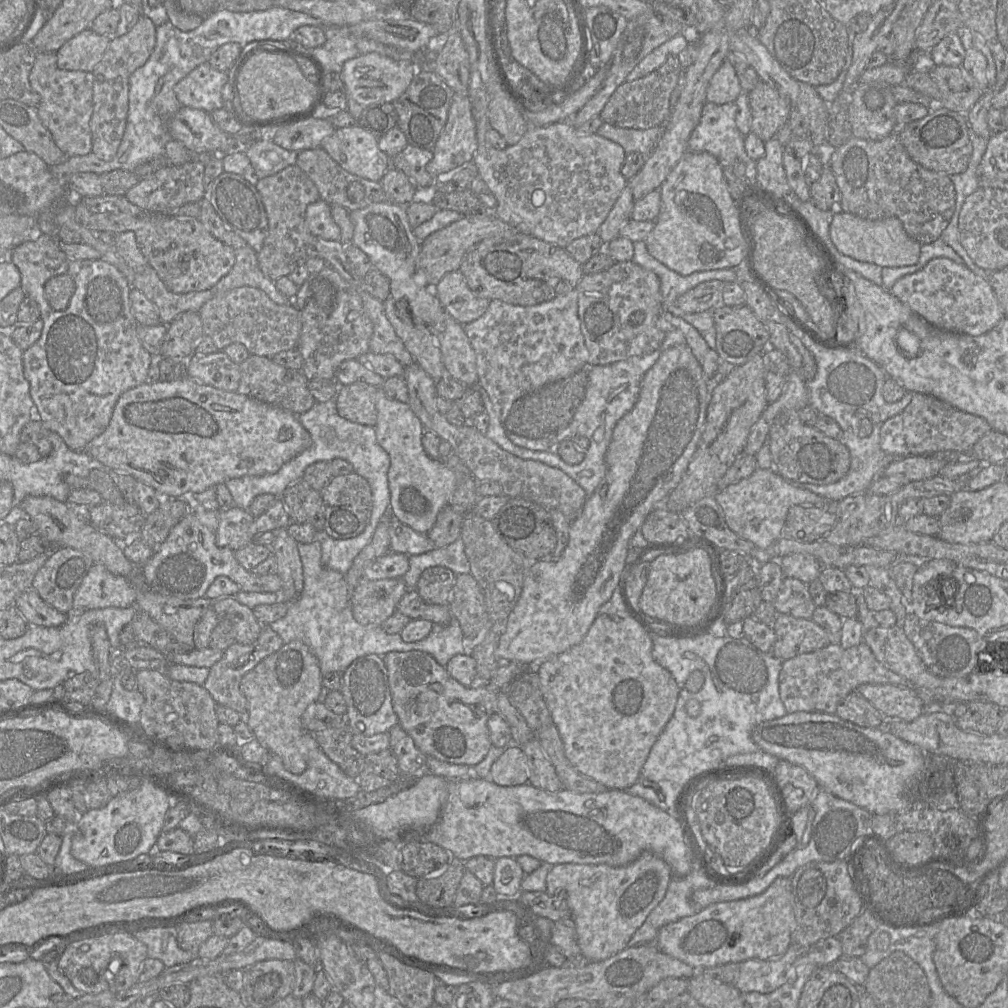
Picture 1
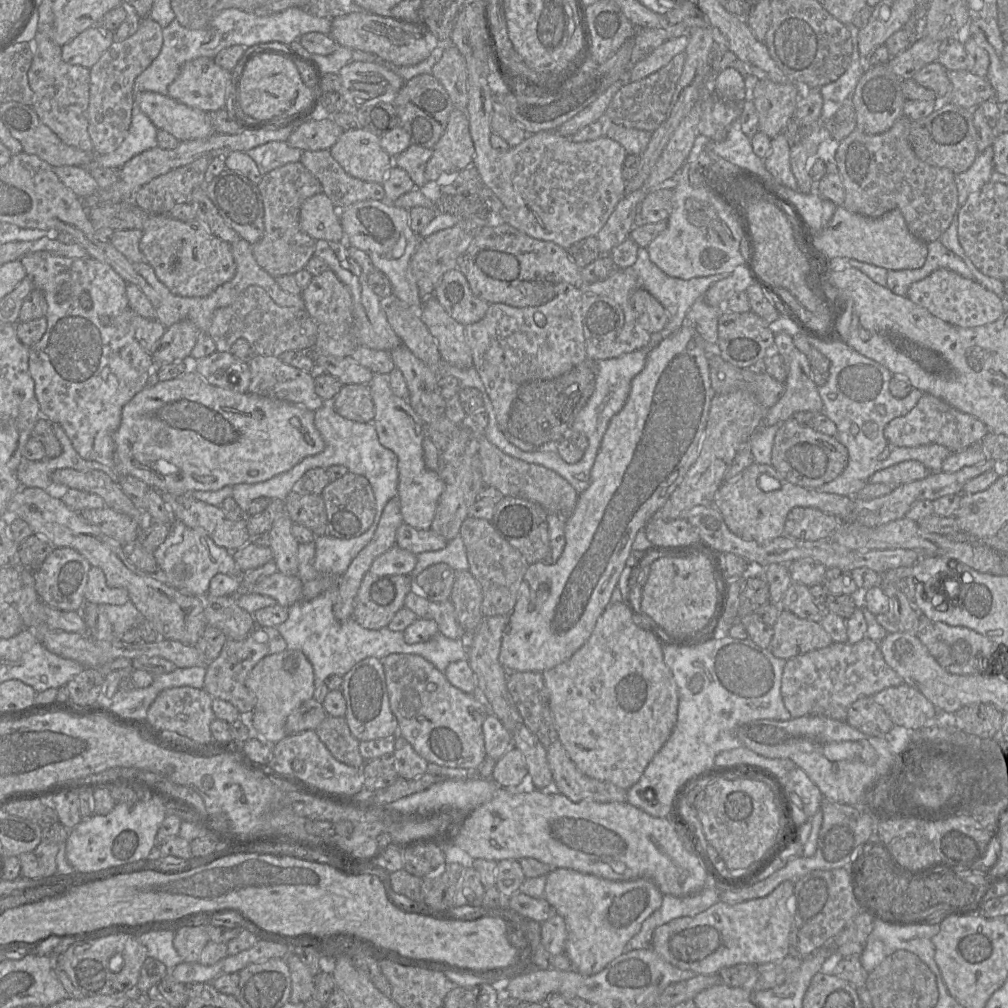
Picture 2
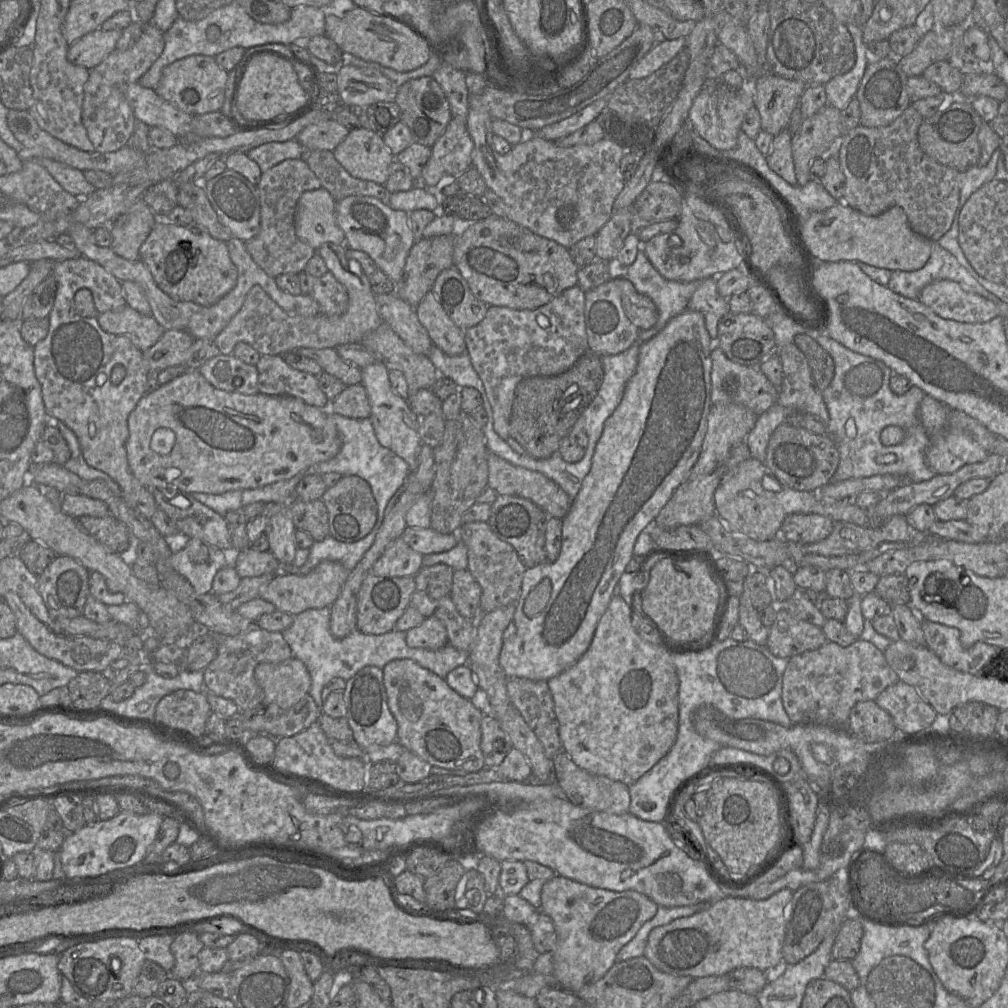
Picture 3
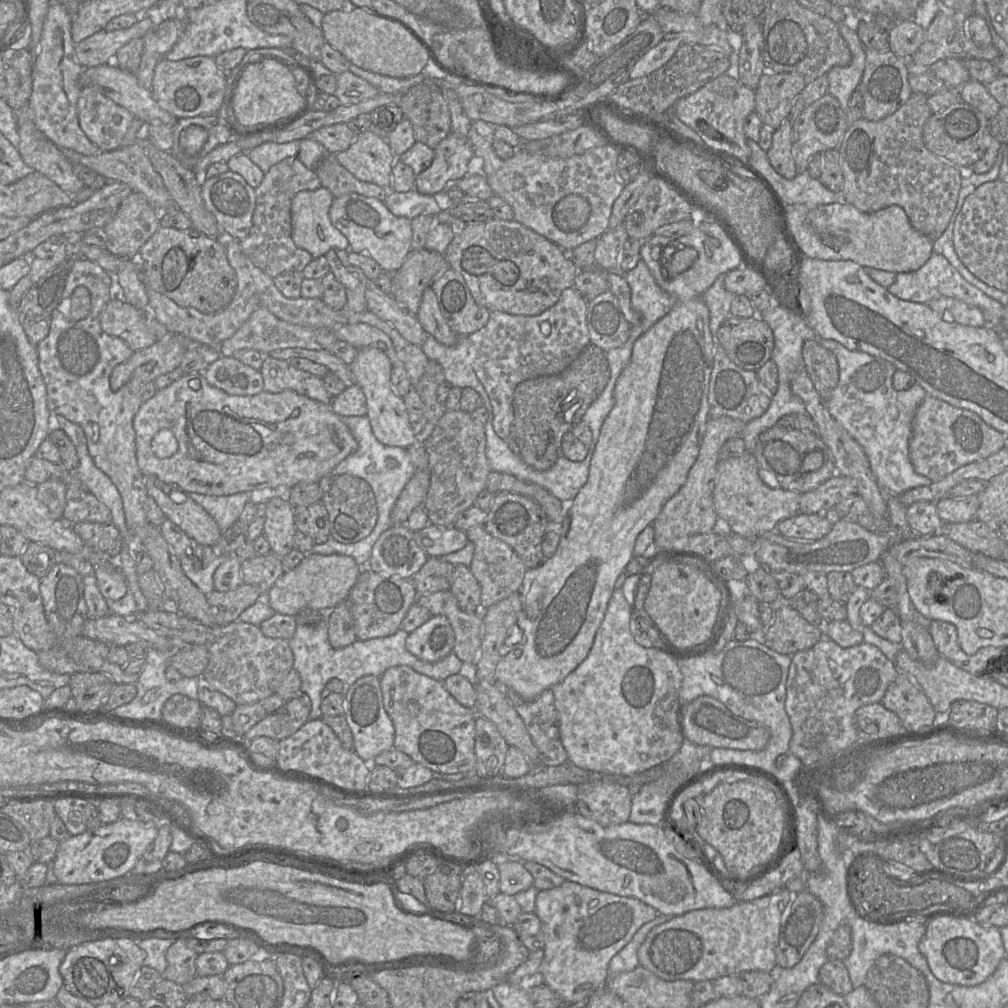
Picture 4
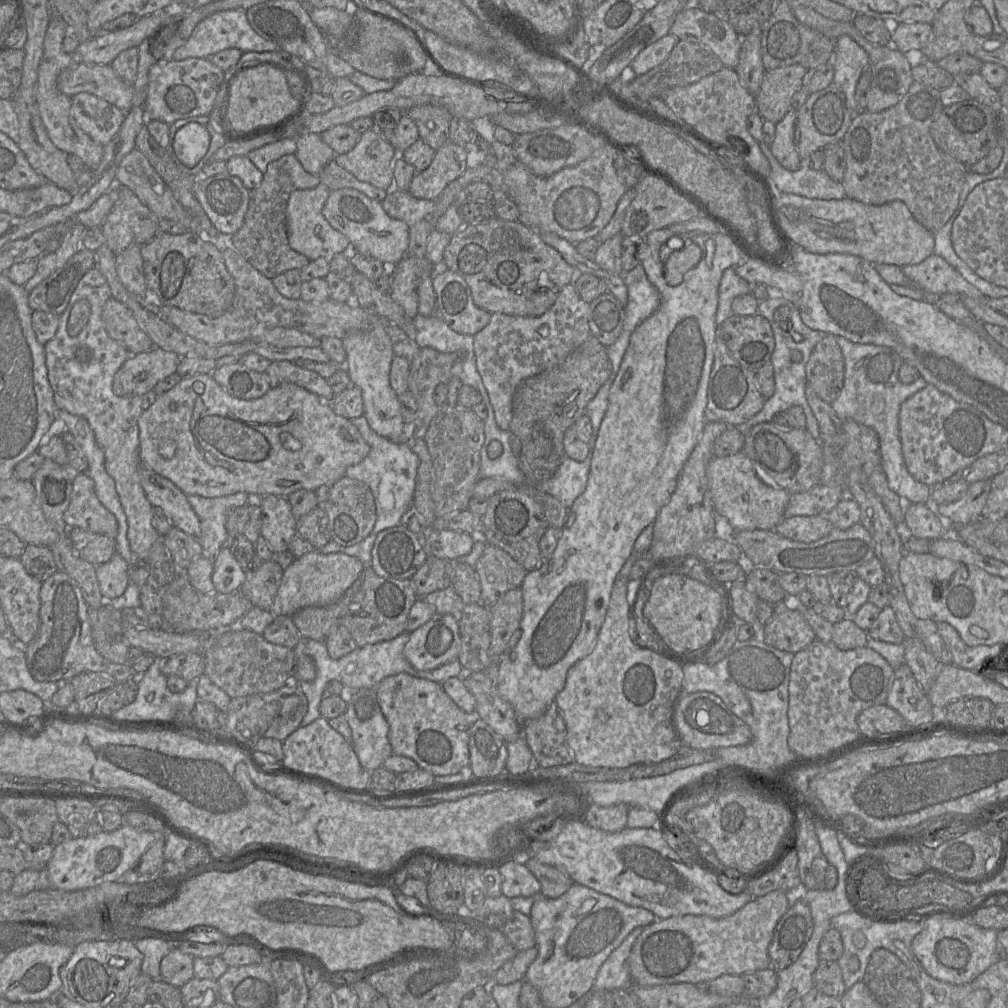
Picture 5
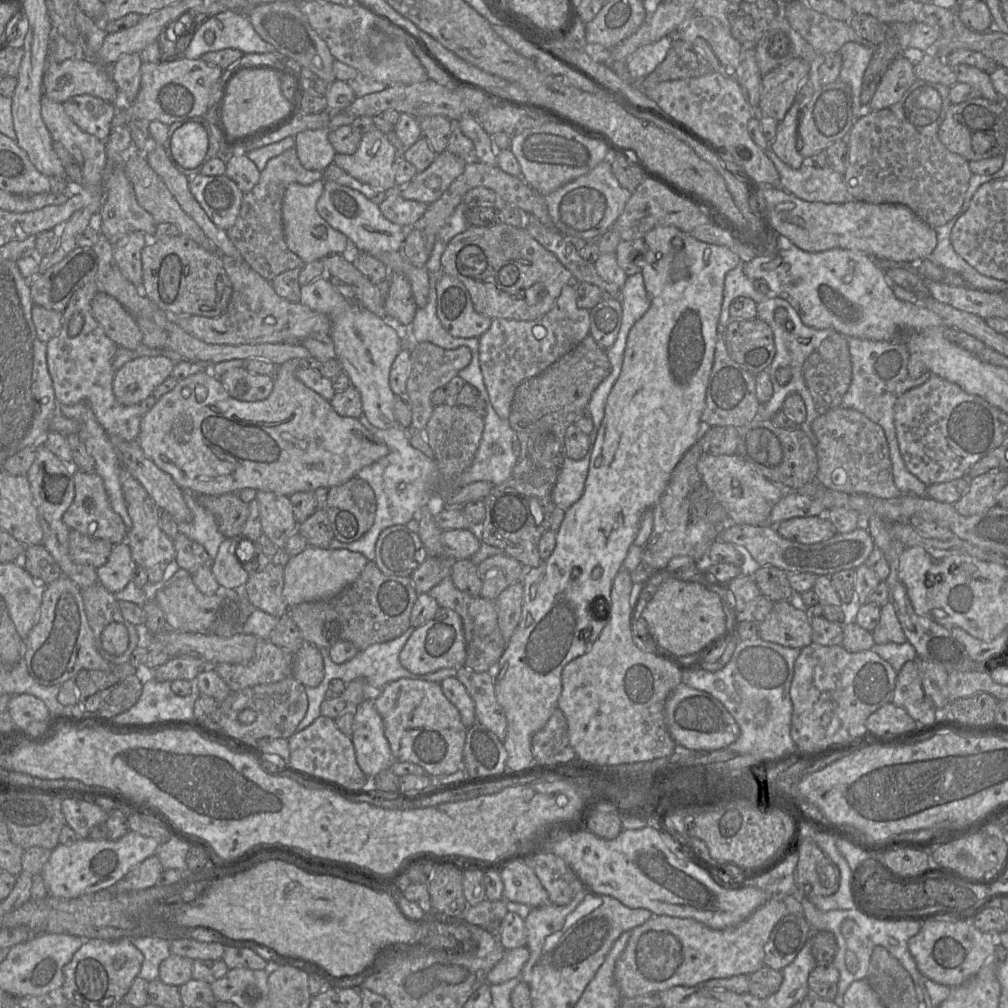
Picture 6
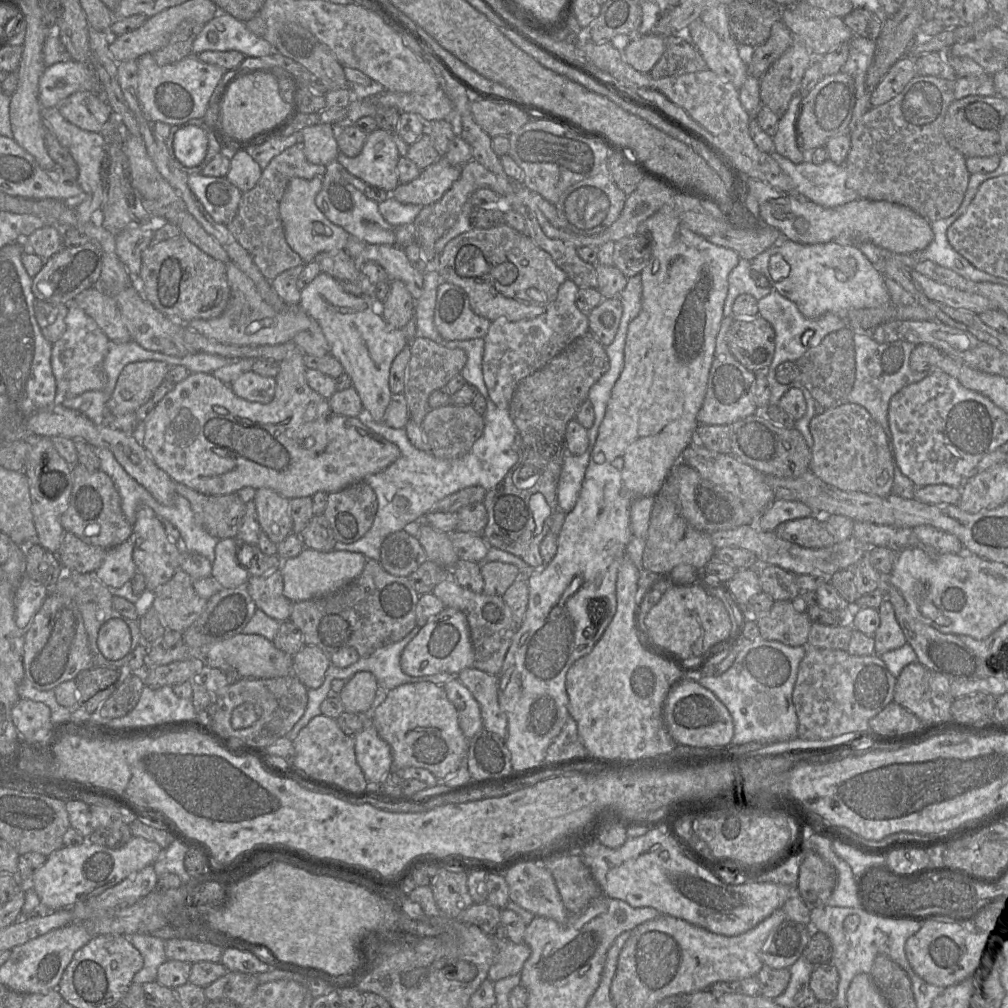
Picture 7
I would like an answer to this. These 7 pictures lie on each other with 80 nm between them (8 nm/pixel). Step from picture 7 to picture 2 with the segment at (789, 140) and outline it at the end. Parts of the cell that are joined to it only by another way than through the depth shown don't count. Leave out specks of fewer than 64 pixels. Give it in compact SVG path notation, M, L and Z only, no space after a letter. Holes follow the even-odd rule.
M783 133L771 139L770 152L763 162L767 171L779 184L798 190L796 178L791 171L789 143Z

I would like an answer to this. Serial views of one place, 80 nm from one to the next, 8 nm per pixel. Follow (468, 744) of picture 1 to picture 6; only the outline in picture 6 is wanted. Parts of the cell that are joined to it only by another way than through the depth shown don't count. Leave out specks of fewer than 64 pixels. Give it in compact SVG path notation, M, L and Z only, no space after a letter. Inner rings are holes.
M400 678L374 693L374 704L383 720L384 735L389 742L393 760L422 767L433 779L451 775L463 767L463 751L468 728L464 726L457 707L444 695L439 683Z

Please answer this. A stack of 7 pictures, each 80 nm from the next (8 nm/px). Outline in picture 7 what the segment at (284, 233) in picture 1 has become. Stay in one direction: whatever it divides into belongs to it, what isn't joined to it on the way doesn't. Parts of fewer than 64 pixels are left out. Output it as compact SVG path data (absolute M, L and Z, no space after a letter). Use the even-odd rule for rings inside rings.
M303 144L285 149L274 157L264 170L257 184L249 191L242 193L238 210L234 218L227 224L227 229L234 239L250 254L266 280L272 281L276 276L302 264L300 256L287 244L283 224L280 217L280 200L289 181L293 178L312 179L323 176L326 166L308 162Z

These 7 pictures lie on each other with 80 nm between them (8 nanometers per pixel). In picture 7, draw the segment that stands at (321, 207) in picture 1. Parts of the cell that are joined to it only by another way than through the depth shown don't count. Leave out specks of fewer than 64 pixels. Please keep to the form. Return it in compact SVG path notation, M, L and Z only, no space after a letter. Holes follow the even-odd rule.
M322 177L291 179L280 200L279 212L285 240L304 264L313 261L320 253L344 250L350 237L343 228L329 221L315 204L315 198L322 188Z

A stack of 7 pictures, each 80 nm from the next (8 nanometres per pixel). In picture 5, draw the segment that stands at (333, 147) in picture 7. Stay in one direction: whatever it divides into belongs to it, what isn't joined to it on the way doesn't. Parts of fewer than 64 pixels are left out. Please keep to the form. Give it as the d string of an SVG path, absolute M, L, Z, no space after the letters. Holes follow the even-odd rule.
M301 132L296 137L296 144L295 155L303 168L311 174L319 175L336 155L317 133Z

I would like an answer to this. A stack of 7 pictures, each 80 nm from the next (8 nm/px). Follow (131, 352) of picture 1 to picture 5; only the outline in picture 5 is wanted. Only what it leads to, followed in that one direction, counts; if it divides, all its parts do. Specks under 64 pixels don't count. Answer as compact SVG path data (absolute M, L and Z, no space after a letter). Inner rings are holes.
M97 267L90 269L81 278L70 297L66 309L59 315L59 325L55 335L44 344L47 377L53 390L57 410L65 410L73 415L81 416L89 423L97 444L104 451L105 469L115 482L116 491L127 517L127 537L131 551L136 558L145 560L150 566L151 574L146 583L151 584L155 588L164 588L175 578L178 569L164 544L164 536L161 536L153 526L153 506L146 497L139 479L138 419L143 412L142 396L117 396L112 390L114 375L127 360L130 353L121 343L112 339L105 330L102 311L110 297L111 293L108 283ZM80 299L86 299L90 304L89 320L79 334L70 336L67 330L68 318L74 304Z

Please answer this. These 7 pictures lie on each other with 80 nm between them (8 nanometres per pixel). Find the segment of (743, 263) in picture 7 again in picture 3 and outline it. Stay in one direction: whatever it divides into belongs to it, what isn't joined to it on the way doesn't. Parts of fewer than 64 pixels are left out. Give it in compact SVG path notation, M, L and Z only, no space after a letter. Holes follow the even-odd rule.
M717 275L704 279L689 300L687 309L700 312L705 319L705 326L712 340L718 337L718 323L730 312L728 299L717 290Z

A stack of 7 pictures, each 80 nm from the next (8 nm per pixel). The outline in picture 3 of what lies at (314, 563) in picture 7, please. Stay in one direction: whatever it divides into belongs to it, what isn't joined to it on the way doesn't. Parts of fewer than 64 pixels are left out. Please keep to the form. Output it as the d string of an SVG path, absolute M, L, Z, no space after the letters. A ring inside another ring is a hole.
M322 561L307 574L281 571L261 589L258 597L272 603L277 610L293 616L308 609L331 607L339 596L350 572L341 563L335 561Z

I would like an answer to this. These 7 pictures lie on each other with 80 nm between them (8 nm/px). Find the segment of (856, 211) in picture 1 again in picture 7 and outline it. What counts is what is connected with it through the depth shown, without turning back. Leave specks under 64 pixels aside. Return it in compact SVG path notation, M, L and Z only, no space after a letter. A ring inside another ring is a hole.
M916 75L909 83L907 83L896 97L882 105L870 107L860 118L854 128L849 132L851 148L844 162L844 166L847 171L846 186L854 190L859 195L859 199L885 200L891 203L901 204L912 209L929 222L947 218L959 208L964 198L971 174L966 168L966 157L958 150L951 147L943 134L945 115L950 104L955 100L954 87L955 81L953 80L947 80L930 75Z

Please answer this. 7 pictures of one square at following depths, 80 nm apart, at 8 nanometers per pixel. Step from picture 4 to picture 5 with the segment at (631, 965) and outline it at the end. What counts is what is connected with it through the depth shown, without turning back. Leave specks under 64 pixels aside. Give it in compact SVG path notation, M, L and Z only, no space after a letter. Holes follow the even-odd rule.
M637 927L629 933L622 944L616 948L600 967L591 990L612 991L629 989L632 979L628 966L628 958L634 943L644 927Z

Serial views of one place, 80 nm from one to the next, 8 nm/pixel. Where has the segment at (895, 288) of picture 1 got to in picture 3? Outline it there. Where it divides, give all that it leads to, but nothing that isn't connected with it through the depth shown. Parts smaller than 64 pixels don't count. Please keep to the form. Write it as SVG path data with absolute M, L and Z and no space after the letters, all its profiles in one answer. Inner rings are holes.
M952 280L933 281L921 290L918 300L940 317L958 322L985 323L999 316L999 309L994 302L977 293L966 291Z

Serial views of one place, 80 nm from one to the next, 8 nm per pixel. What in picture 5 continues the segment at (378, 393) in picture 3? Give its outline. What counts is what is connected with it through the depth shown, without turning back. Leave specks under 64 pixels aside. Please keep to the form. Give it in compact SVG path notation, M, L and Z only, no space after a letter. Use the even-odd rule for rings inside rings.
M375 327L371 331L353 331L348 333L343 339L343 346L346 351L346 369L351 385L357 386L362 393L364 416L370 427L380 436L387 438L394 443L409 441L409 428L404 423L398 395L390 386L390 369L394 358L392 342L386 331L382 327Z

